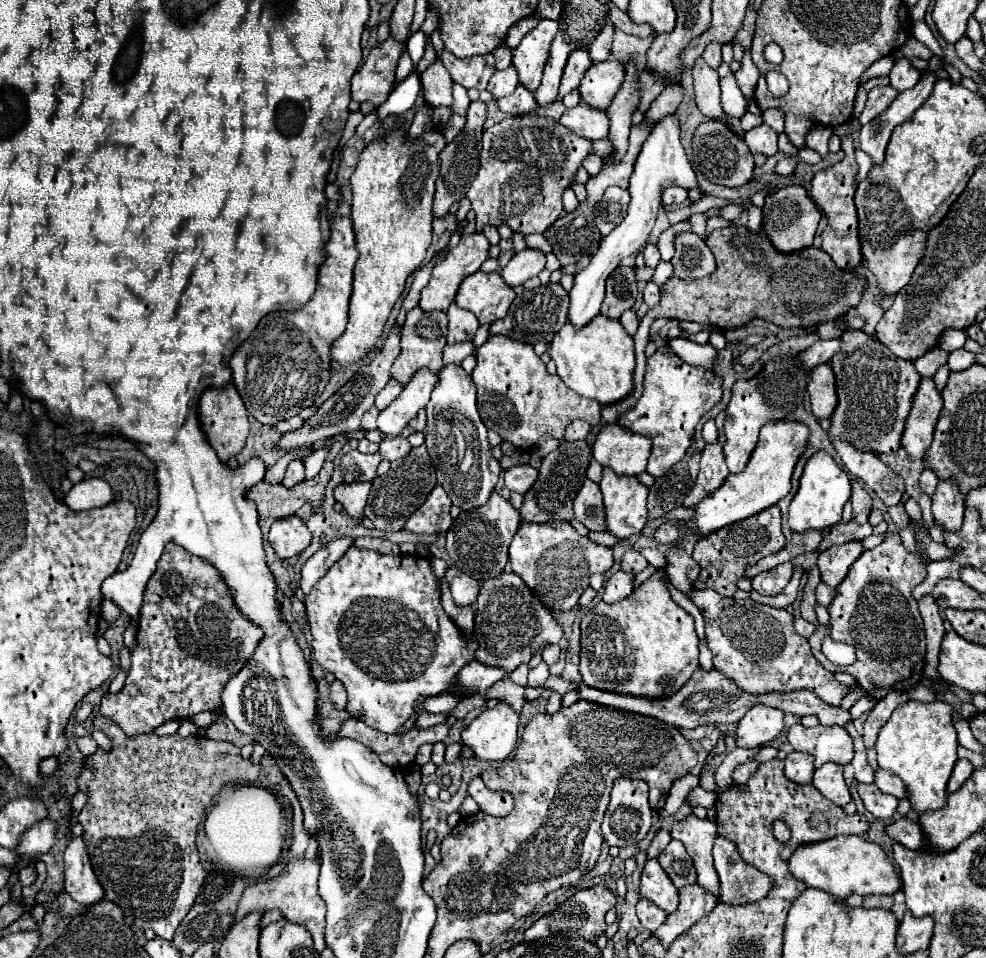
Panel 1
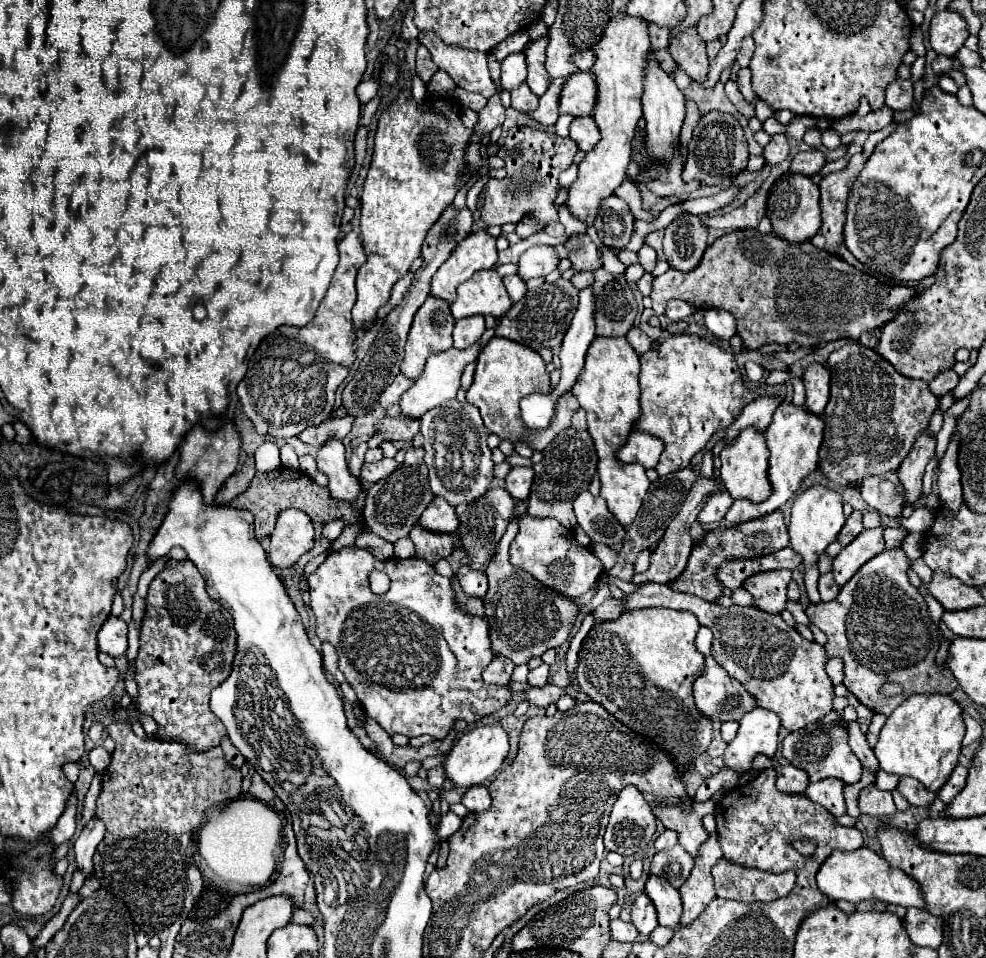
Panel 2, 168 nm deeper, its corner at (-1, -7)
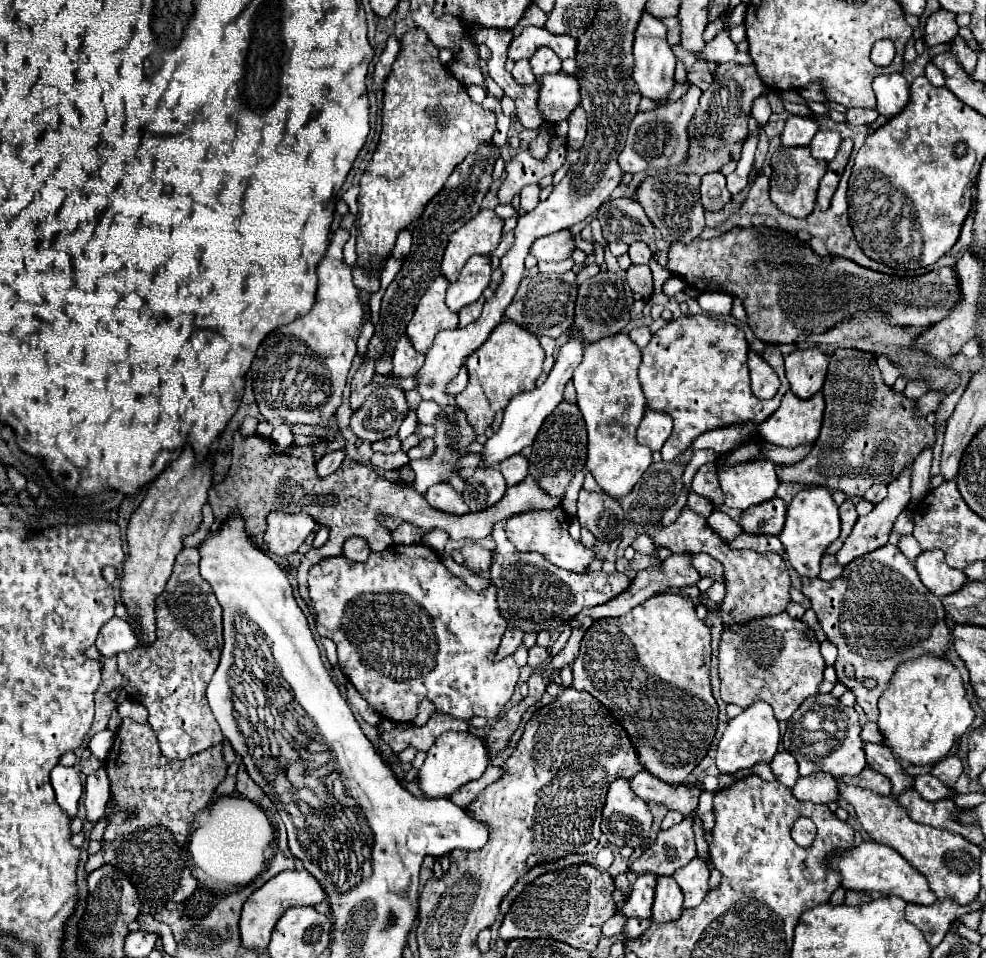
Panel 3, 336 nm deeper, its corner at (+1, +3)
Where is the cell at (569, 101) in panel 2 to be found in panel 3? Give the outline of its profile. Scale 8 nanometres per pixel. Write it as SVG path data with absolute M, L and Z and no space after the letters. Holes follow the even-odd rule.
M562 71L556 75L540 77L538 111L542 113L544 121L548 123L564 121L578 103L580 103L580 91L576 77L564 75Z

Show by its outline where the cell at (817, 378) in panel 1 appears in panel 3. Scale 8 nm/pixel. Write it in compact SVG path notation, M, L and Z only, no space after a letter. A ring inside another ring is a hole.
M818 347L812 349L796 349L784 355L786 377L790 381L790 389L800 399L810 399L824 385L828 355Z

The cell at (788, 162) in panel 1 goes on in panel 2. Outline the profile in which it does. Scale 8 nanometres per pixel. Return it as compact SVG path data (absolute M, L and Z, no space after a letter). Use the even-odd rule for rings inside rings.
M806 151L806 153L798 153L792 163L790 163L790 171L792 173L800 173L800 175L816 175L820 171L820 167L826 163L824 153L822 151Z

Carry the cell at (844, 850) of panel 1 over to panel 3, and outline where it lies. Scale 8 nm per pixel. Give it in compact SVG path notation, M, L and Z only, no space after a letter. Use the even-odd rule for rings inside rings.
M866 841L848 853L836 855L830 863L840 875L842 875L842 887L844 889L856 889L856 891L878 891L882 895L896 895L904 899L906 903L916 903L916 905L932 905L936 901L934 893L928 887L928 881L920 877L920 873L906 863L906 859L898 857L898 853L886 845Z

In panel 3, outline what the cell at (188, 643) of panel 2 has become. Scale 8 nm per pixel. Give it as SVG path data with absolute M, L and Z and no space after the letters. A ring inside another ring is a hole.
M182 549L178 553L174 573L168 579L164 593L156 601L156 625L158 625L156 635L158 635L158 639L146 649L132 649L132 651L118 653L118 671L128 681L124 685L124 691L130 695L130 699L142 703L148 709L150 727L158 735L162 753L170 759L186 759L194 753L206 751L224 741L222 731L220 731L220 727L208 707L208 701L206 701L206 687L218 667L220 651L224 645L222 609L212 593L210 583L206 583L200 577L198 563L200 563L198 549Z

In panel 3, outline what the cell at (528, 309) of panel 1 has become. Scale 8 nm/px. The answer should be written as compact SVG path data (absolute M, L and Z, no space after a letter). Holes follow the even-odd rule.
M568 271L568 273L538 273L536 277L524 277L518 293L514 297L514 301L510 303L510 307L506 309L504 317L518 323L520 327L524 327L526 331L534 333L536 337L548 335L548 337L560 337L562 333L566 333L572 323L574 323L574 301L576 301L576 273Z

